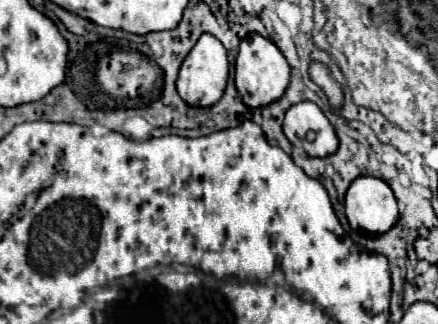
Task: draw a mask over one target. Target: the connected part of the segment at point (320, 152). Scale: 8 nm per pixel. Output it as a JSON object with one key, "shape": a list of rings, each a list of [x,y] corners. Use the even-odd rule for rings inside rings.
{"shape":[[[311,101],[297,103],[285,113],[283,131],[291,145],[305,149],[309,157],[327,157],[339,147],[333,125]]]}

